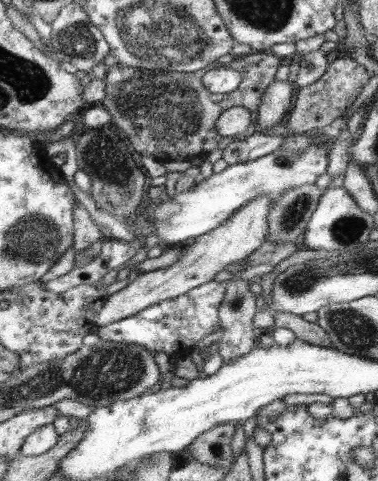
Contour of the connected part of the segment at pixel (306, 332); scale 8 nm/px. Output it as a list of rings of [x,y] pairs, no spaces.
[[[277,313],[273,317],[275,317],[275,327],[289,328],[295,333],[297,339],[315,346],[325,346],[325,348],[332,346],[327,331],[323,330],[317,323],[307,321],[302,315]]]

